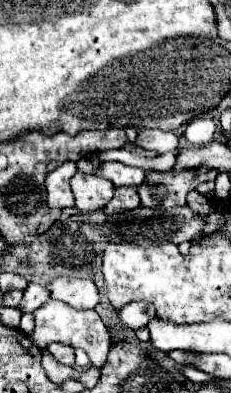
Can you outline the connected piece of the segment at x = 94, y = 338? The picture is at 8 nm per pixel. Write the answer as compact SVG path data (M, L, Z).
M49 300L39 310L35 310L35 330L31 334L31 340L39 348L45 348L45 344L51 344L51 342L63 342L73 348L83 348L89 354L91 364L99 370L105 364L107 352L111 348L107 326L101 322L101 318L95 310L75 310L75 308L61 304L59 300Z

